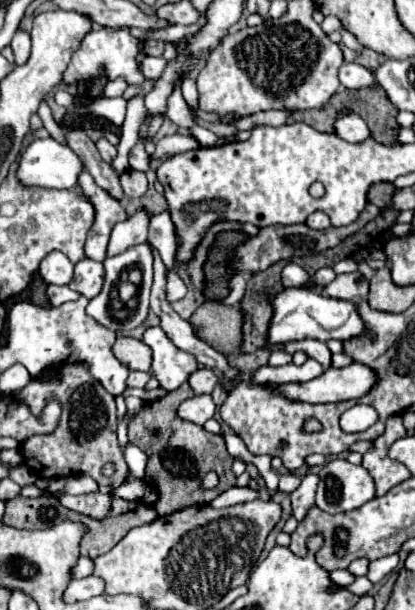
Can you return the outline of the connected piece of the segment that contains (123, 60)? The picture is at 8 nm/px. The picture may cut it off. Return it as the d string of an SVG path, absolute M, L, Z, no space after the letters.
M100 27L100 29L94 29L90 33L86 33L80 47L74 51L66 71L62 73L62 85L72 85L72 83L78 83L78 81L90 83L90 81L94 81L96 77L102 77L102 75L108 81L114 81L114 79L122 77L122 79L126 79L129 85L139 86L140 96L144 97L146 93L152 90L155 80L144 79L144 75L140 71L140 65L136 61L136 55L140 51L142 51L140 39L130 35L128 27L120 27L120 29Z

